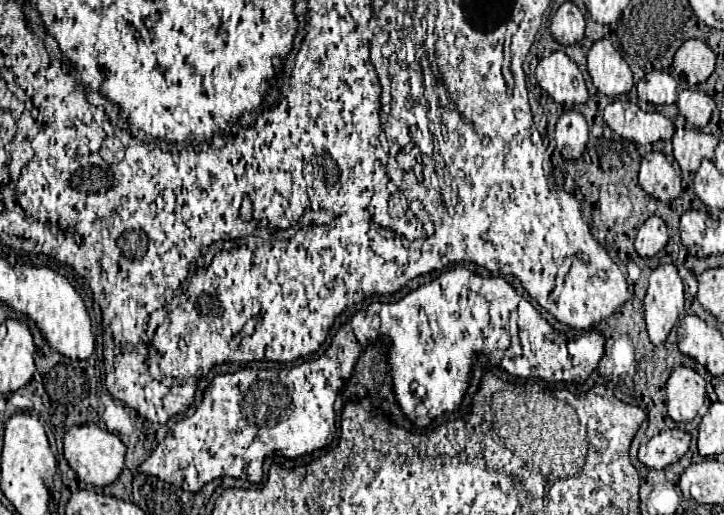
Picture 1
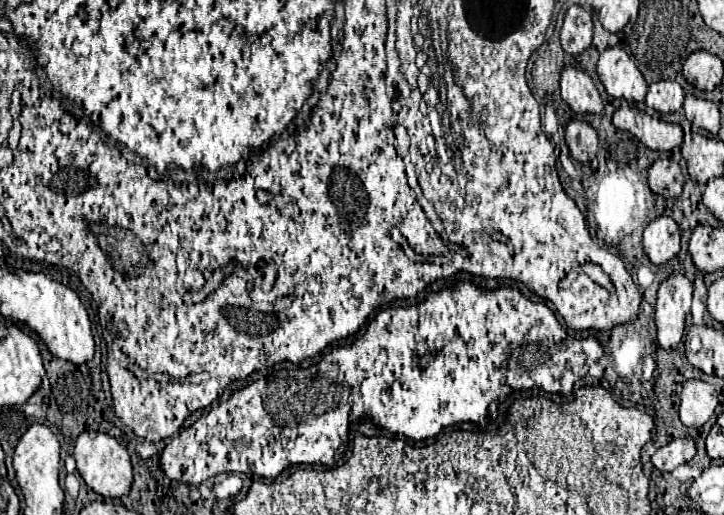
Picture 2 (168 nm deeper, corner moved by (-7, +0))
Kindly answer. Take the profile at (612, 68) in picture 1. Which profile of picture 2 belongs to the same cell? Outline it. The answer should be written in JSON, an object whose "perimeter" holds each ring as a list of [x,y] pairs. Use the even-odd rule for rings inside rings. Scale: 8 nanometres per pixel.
{"perimeter":[[[609,47],[597,61],[597,73],[611,97],[623,97],[629,103],[639,103],[647,95],[647,81],[631,61],[631,57],[619,49]]]}

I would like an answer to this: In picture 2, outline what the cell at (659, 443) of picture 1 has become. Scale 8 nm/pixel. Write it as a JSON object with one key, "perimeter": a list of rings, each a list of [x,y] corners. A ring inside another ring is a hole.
{"perimeter":[[[683,437],[683,439],[675,439],[671,443],[667,443],[665,447],[657,449],[657,453],[651,457],[655,469],[659,471],[673,471],[679,465],[691,461],[695,455],[695,441],[691,437]]]}

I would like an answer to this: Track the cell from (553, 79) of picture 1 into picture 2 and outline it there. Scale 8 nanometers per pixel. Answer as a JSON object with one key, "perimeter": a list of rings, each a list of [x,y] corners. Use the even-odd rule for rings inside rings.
{"perimeter":[[[569,65],[561,73],[561,99],[575,111],[575,113],[601,113],[603,101],[591,77]]]}

